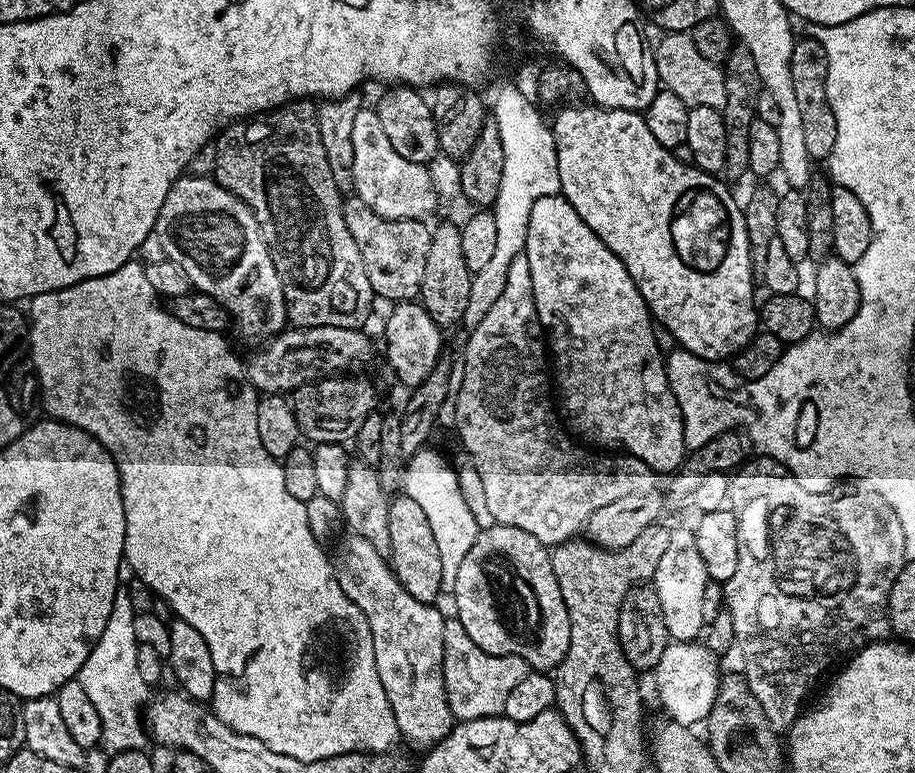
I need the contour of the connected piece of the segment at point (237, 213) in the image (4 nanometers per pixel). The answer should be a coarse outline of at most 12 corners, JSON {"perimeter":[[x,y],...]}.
{"perimeter":[[176,179],[154,236],[246,339],[288,324],[251,210]]}

